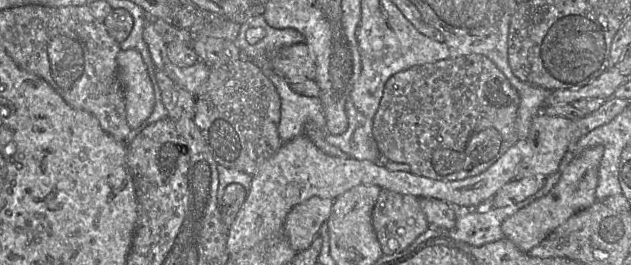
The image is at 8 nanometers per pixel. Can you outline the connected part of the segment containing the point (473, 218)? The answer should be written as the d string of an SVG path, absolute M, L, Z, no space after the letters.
M561 172L546 176L543 187L525 200L497 209L485 206L480 209L459 209L456 225L451 230L438 230L440 235L472 246L482 246L503 239L501 225L509 216L545 196L560 179Z

